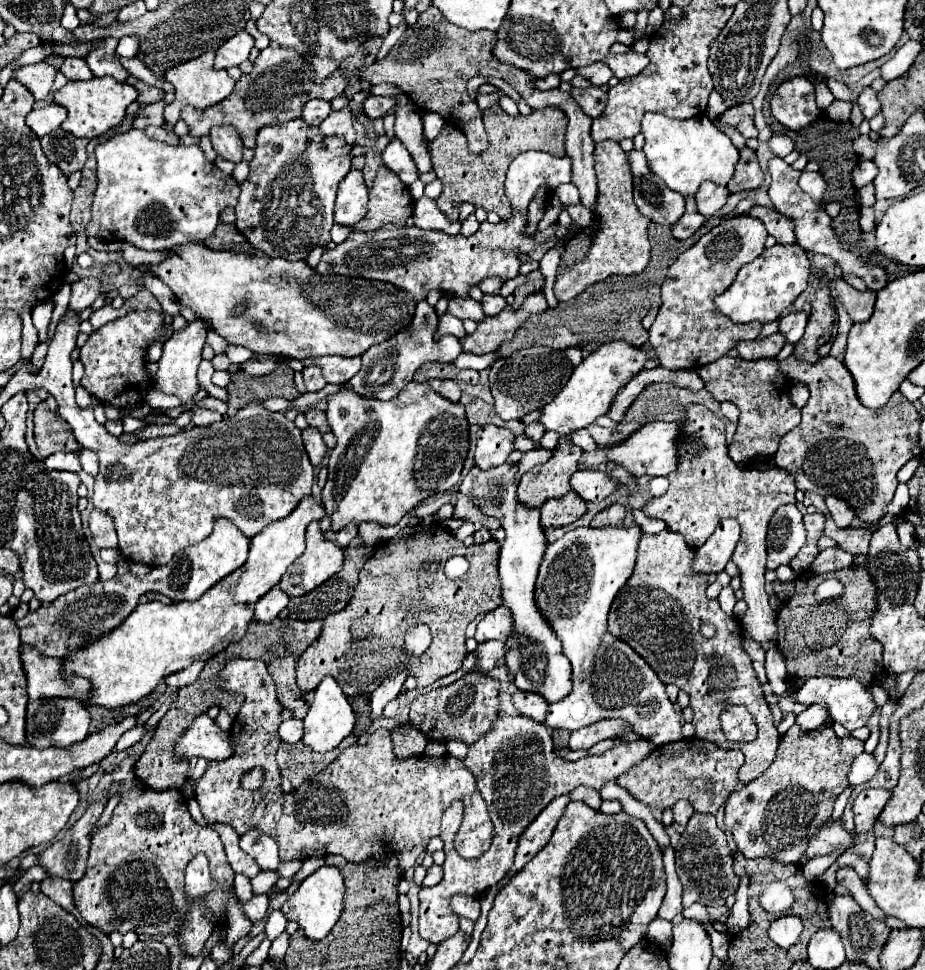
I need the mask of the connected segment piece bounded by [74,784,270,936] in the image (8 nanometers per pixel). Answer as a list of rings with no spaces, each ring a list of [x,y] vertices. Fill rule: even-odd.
[[[124,784],[122,794],[120,794],[120,802],[112,812],[110,822],[92,836],[88,870],[86,870],[84,878],[74,884],[74,902],[78,906],[78,912],[82,914],[82,918],[88,924],[100,928],[106,934],[110,934],[112,930],[118,930],[120,934],[136,932],[136,934],[146,934],[146,936],[158,936],[158,934],[176,936],[178,924],[184,920],[184,916],[190,912],[190,908],[194,904],[200,904],[202,908],[210,910],[218,924],[226,924],[230,896],[236,900],[242,914],[252,922],[262,920],[268,912],[270,898],[266,894],[252,896],[252,900],[248,900],[248,902],[240,902],[236,898],[234,872],[226,860],[226,852],[222,848],[220,836],[212,828],[204,828],[192,820],[184,794],[178,790],[156,792],[144,784],[138,784],[138,786],[126,786]],[[198,852],[206,854],[206,858],[210,862],[214,888],[202,898],[190,898],[184,890],[184,870],[186,870],[188,862]]]

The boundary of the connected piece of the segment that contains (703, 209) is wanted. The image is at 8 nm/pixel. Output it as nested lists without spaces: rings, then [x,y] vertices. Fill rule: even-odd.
[[[704,182],[700,184],[698,192],[694,194],[696,200],[696,208],[702,216],[712,216],[716,210],[720,210],[726,204],[728,198],[728,188],[724,186],[716,186],[714,182]]]

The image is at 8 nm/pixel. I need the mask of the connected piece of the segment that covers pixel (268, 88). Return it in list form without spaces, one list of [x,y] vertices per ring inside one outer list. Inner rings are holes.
[[[270,44],[266,50],[260,52],[260,56],[254,62],[254,70],[250,74],[242,74],[242,78],[236,82],[236,88],[232,96],[228,96],[224,102],[198,110],[192,106],[186,106],[182,110],[182,120],[188,124],[190,136],[208,136],[214,126],[234,126],[244,142],[246,148],[254,148],[254,138],[256,132],[268,124],[276,122],[288,122],[300,116],[302,106],[308,100],[322,98],[322,100],[332,100],[340,96],[346,88],[346,72],[338,70],[330,78],[324,80],[322,86],[312,82],[312,72],[306,66],[304,58],[296,54],[292,48],[282,48],[278,44]]]

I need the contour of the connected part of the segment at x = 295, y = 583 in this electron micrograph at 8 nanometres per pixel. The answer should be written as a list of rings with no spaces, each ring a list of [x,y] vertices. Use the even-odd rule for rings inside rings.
[[[310,522],[306,530],[306,550],[286,570],[280,580],[280,588],[288,596],[302,596],[336,574],[342,568],[342,562],[342,548],[336,548],[336,544],[324,540],[318,522]]]

